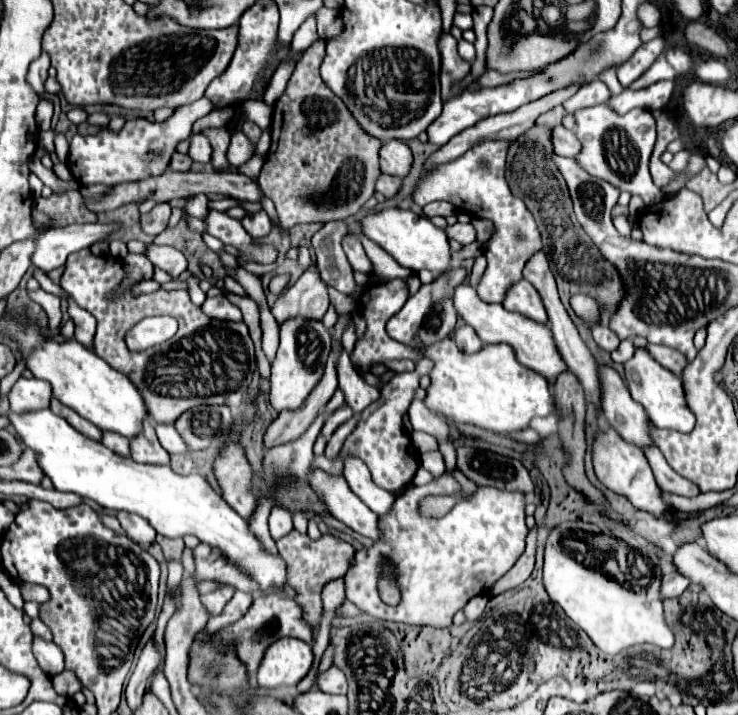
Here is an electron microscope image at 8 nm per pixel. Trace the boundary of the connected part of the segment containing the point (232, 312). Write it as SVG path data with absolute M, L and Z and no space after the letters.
M208 296L202 304L202 310L218 320L242 320L242 312L238 306L234 306L226 296Z

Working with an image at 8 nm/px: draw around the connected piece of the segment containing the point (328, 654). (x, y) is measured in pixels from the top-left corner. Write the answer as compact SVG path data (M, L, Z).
M328 644L328 648L324 650L324 654L322 654L322 660L320 660L320 666L318 666L318 672L316 672L316 678L326 670L326 668L330 668L334 664L334 646L332 644Z

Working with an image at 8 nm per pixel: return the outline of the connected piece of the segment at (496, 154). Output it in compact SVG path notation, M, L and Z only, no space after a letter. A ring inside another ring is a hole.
M484 140L478 146L470 148L464 156L460 156L456 162L448 162L432 170L432 174L422 182L422 188L416 190L414 202L418 206L426 206L428 202L446 200L452 202L458 210L462 204L462 212L478 218L486 218L494 222L494 234L488 242L482 244L484 256L488 260L488 268L478 284L478 294L486 302L498 302L502 304L510 286L520 282L522 270L526 262L542 250L542 236L538 234L538 224L534 222L534 216L522 202L522 198L514 196L510 192L510 186L504 178L506 168L506 154L510 148L510 140ZM480 162L486 162L488 166L478 166Z

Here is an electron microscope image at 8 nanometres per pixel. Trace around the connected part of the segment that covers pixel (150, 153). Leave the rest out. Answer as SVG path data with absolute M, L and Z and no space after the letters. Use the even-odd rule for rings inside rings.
M200 98L190 106L176 108L174 114L164 122L148 122L148 120L130 120L118 134L102 130L94 136L80 136L76 134L70 140L70 154L68 154L68 168L78 184L122 184L130 180L144 180L148 176L160 176L168 170L170 156L178 142L192 134L192 124L210 114L214 110L214 102L208 98Z

